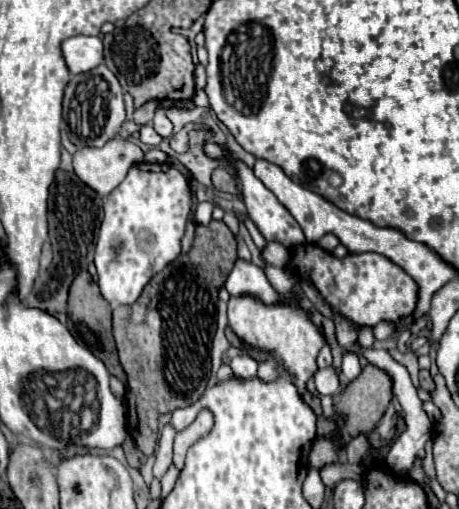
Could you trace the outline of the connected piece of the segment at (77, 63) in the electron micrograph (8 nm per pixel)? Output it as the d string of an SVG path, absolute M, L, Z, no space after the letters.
M69 37L61 49L71 73L87 73L103 63L103 43L99 37Z

